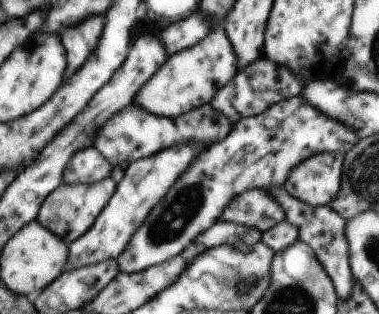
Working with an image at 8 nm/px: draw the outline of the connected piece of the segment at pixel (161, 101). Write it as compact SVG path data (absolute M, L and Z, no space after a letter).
M222 27L211 30L199 43L173 54L139 89L132 103L151 115L164 118L183 116L209 104L217 91L237 73L236 54Z

